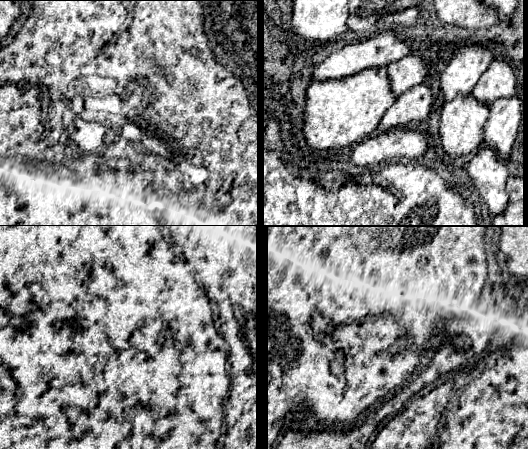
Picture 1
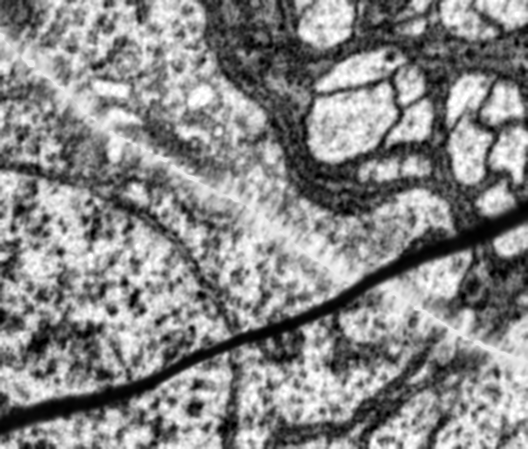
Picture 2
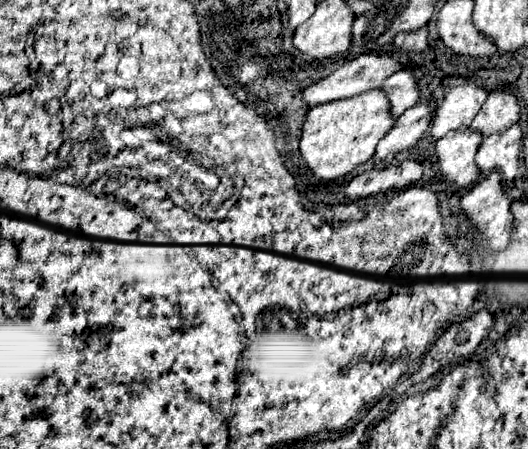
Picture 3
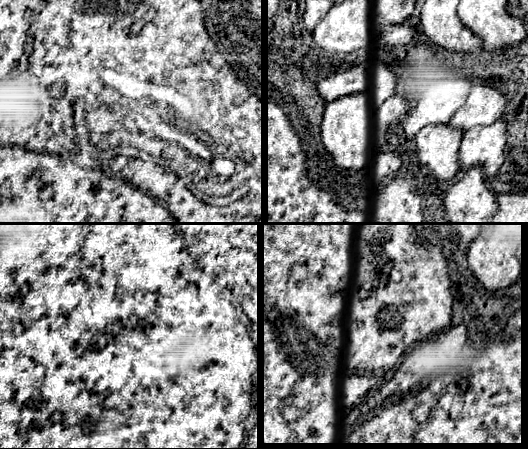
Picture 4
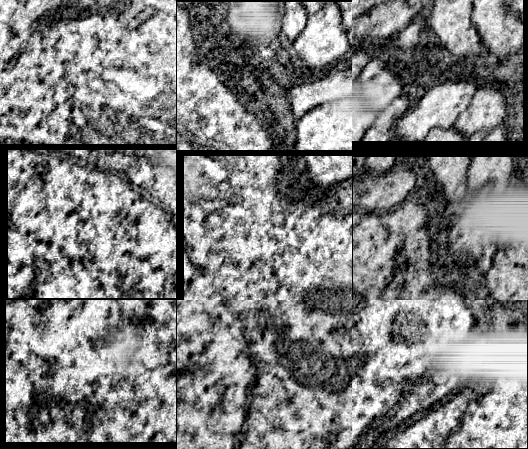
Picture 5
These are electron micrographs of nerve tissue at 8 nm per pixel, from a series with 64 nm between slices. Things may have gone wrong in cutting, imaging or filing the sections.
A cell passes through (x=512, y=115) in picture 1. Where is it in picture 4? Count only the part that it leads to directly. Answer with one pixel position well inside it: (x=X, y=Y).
(x=484, y=146)

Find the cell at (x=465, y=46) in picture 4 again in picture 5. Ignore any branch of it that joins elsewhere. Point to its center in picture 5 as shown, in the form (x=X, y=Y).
(x=451, y=18)

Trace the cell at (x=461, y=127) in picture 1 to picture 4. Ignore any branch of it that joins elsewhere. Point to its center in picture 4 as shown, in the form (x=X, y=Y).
(x=438, y=147)

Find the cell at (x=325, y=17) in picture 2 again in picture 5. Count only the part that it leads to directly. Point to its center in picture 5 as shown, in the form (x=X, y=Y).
(x=322, y=41)

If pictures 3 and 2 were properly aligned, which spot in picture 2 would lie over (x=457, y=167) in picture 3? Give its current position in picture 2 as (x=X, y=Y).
(x=461, y=176)

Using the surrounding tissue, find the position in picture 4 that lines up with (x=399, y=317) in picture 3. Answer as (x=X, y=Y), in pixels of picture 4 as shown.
(x=371, y=324)

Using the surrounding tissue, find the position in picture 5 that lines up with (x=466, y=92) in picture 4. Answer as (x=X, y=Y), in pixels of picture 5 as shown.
(x=475, y=87)

